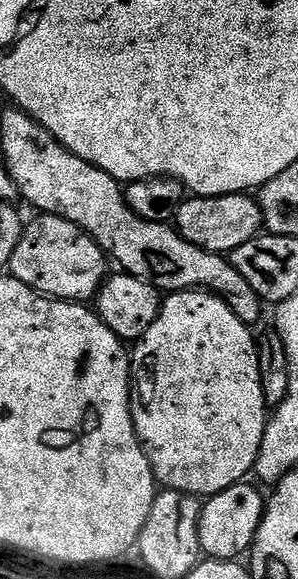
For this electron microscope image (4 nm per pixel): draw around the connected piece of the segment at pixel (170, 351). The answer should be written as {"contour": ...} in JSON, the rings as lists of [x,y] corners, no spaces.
{"contour":[[[201,289],[171,291],[163,298],[160,313],[156,317],[156,321],[152,321],[148,333],[144,333],[141,339],[133,344],[130,355],[130,412],[138,440],[142,442],[142,448],[150,462],[154,482],[161,485],[165,490],[179,491],[185,495],[209,497],[228,489],[232,485],[243,482],[253,472],[254,462],[260,453],[260,441],[264,441],[268,408],[266,394],[262,392],[262,382],[260,381],[256,335],[255,332],[250,331],[253,331],[251,324],[240,321],[240,317],[236,317],[234,310],[226,304],[226,300],[221,295],[215,295],[213,291]]]}

